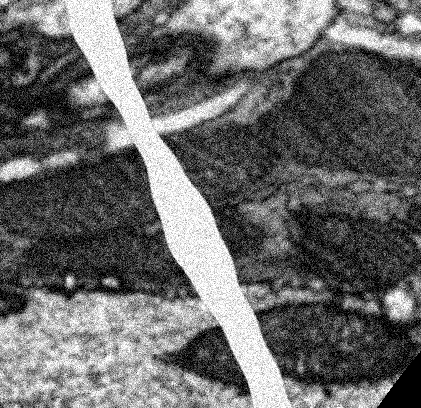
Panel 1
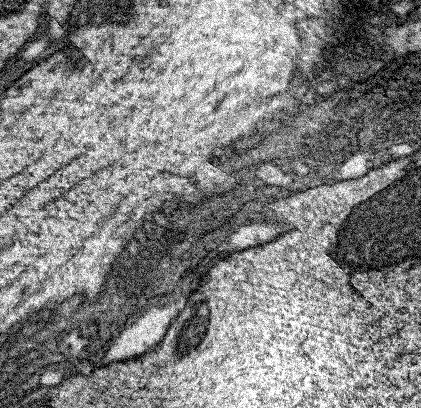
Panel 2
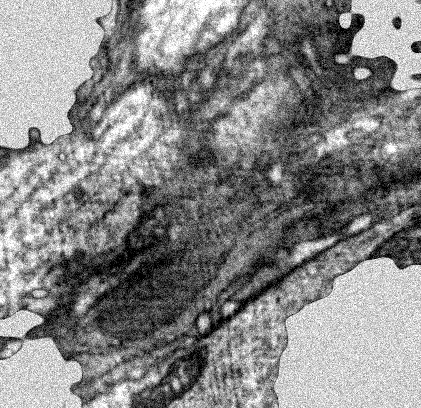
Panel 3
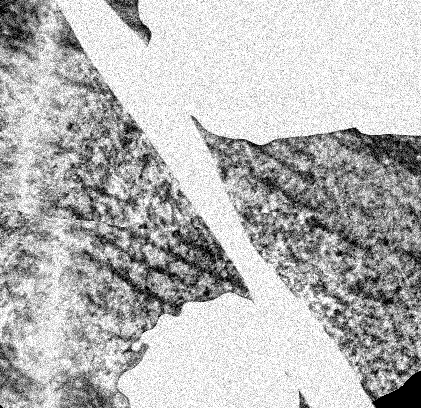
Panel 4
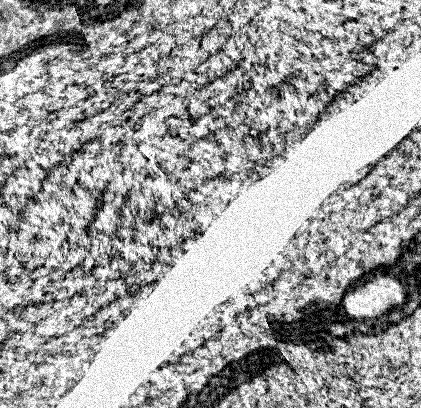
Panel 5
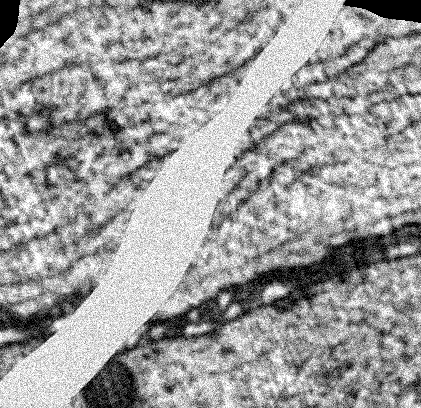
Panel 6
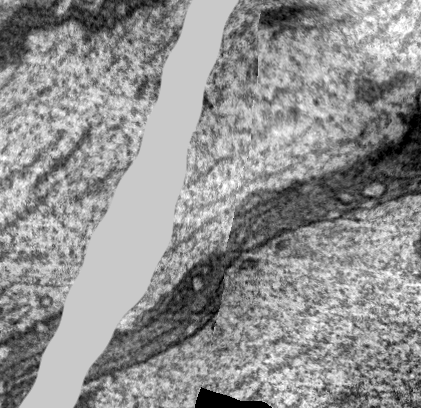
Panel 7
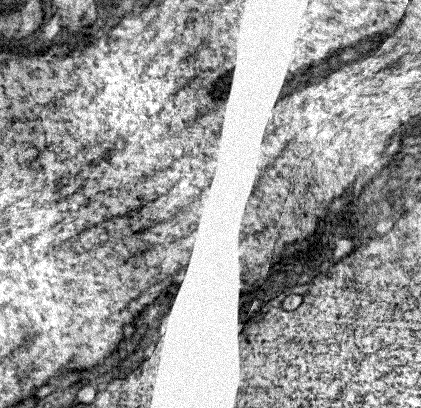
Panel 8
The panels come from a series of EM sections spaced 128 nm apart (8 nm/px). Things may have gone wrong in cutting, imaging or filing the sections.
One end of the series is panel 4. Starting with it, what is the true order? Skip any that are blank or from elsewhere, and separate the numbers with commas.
4, 5, 6, 8, 7, 2, 3, 1

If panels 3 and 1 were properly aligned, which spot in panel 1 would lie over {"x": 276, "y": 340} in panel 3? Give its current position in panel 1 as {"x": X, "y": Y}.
{"x": 139, "y": 323}

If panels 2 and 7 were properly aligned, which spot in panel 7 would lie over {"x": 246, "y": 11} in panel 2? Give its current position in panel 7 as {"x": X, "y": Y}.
{"x": 319, "y": 21}

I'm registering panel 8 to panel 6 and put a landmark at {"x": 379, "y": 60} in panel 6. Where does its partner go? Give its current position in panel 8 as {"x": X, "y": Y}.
{"x": 305, "y": 40}

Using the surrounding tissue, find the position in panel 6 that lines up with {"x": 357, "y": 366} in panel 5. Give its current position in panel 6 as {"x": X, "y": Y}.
{"x": 381, "y": 290}

